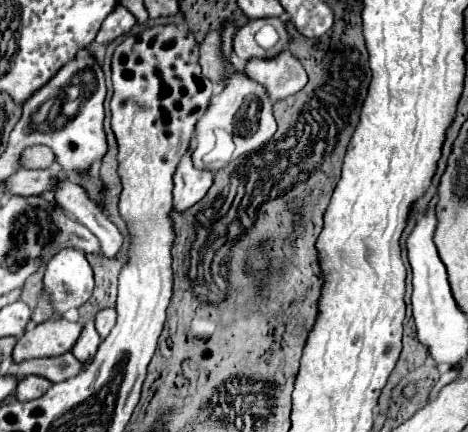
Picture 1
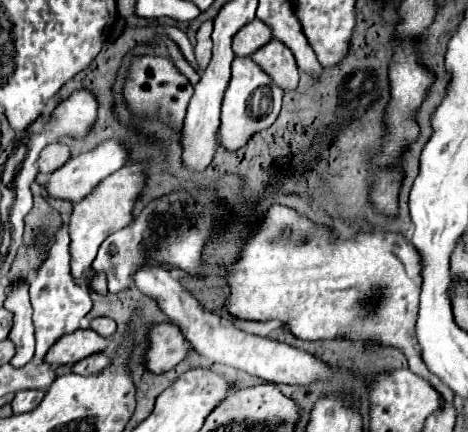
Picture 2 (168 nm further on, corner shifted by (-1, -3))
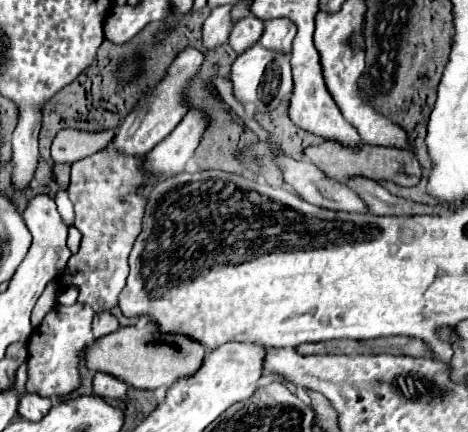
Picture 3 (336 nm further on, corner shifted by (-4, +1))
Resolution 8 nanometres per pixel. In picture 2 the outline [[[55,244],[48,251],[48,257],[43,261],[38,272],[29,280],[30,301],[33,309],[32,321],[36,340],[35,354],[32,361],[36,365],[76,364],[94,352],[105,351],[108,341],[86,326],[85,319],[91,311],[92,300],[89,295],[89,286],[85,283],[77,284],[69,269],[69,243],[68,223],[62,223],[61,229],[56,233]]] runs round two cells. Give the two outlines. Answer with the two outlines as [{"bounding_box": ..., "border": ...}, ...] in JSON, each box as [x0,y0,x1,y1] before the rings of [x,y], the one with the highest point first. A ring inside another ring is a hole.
[{"bounding_box":[29,223,92,365],"border":[[[62,223],[61,229],[56,233],[55,244],[48,251],[48,257],[43,261],[38,272],[29,280],[30,301],[33,309],[32,321],[36,340],[35,354],[32,361],[36,365],[44,363],[43,358],[49,348],[53,347],[58,338],[85,327],[85,319],[91,311],[92,300],[89,295],[89,286],[85,283],[77,284],[69,269],[69,243],[68,223]]]},{"bounding_box":[43,326,108,366],"border":[[[85,326],[58,338],[45,354],[43,361],[57,366],[65,364],[72,366],[82,358],[94,352],[105,351],[106,348],[108,348],[108,341],[94,332],[91,327]]]}]

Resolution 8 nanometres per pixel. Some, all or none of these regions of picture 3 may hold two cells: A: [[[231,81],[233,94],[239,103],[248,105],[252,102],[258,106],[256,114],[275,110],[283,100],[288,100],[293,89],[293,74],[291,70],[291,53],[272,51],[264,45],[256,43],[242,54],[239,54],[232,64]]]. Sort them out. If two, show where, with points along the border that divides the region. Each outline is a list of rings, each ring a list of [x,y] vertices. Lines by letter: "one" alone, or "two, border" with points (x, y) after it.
A: one

